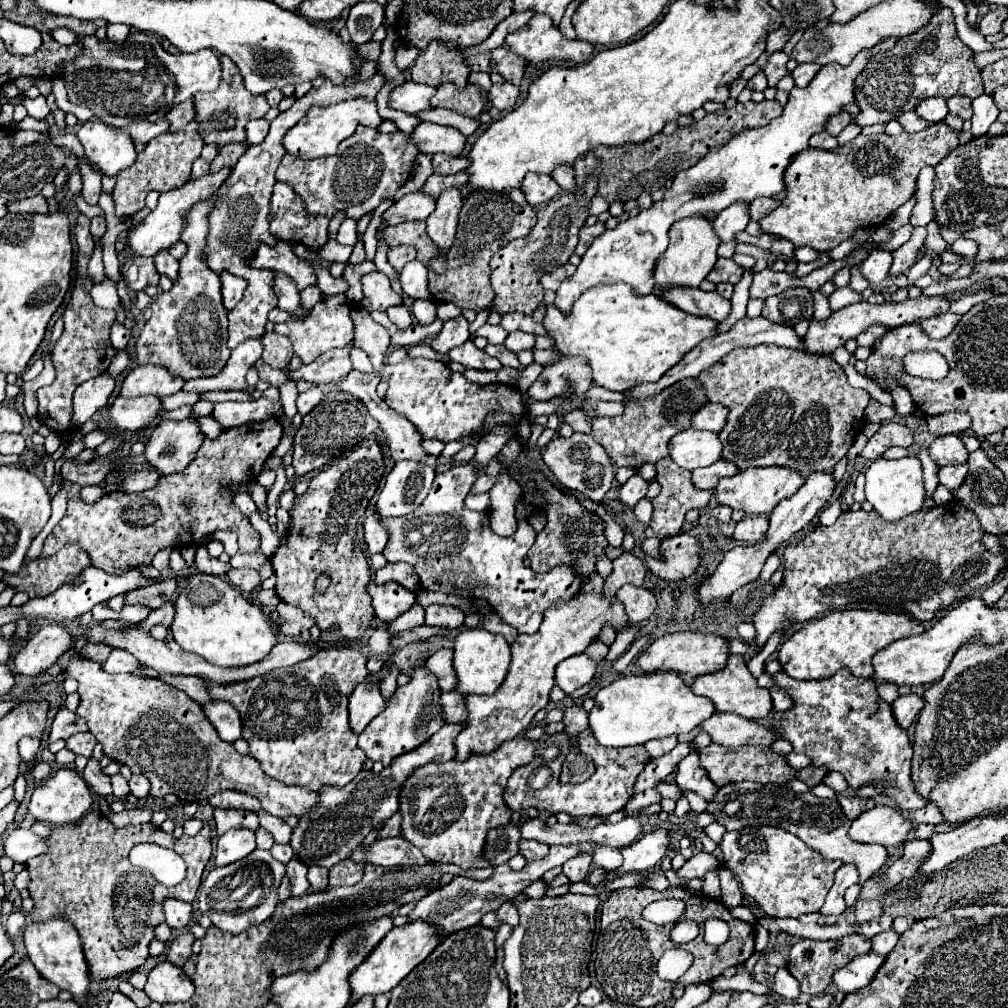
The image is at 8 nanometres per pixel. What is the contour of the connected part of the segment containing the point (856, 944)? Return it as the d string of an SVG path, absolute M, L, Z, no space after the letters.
M849 934L849 936L843 936L839 940L809 940L809 938L803 938L799 940L797 944L791 946L789 950L789 964L787 964L787 970L799 980L801 984L801 992L807 992L811 996L815 994L823 994L823 990L831 984L831 974L839 968L843 968L845 964L849 964L855 956L859 954L865 954L871 950L871 940L863 938L861 934Z

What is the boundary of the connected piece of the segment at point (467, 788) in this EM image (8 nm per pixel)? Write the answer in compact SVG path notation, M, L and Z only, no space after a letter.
M523 734L507 742L507 746L509 746L507 752L503 744L499 746L499 750L495 750L495 754L471 756L467 762L455 762L455 760L431 762L431 766L423 766L415 770L415 774L407 780L407 786L403 786L401 806L399 806L399 812L403 814L403 838L413 842L427 860L453 862L465 870L489 866L489 862L481 860L485 834L489 828L507 824L511 818L511 810L503 802L503 788L507 784L507 778L517 766L531 762L535 756L541 756L544 760L552 760L559 754L559 748L555 744L539 744L539 742L528 740Z

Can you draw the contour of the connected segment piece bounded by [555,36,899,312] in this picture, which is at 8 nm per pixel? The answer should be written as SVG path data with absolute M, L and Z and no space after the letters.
M891 36L879 44L861 50L851 66L825 64L807 88L793 88L789 102L783 108L783 114L771 120L767 126L751 128L727 142L723 148L711 150L707 158L697 162L693 168L677 174L673 186L665 192L663 200L653 202L651 208L641 210L635 218L623 220L613 230L605 230L583 254L577 272L567 278L555 298L555 306L561 312L569 312L573 302L589 288L601 284L619 284L625 282L633 286L639 294L651 294L651 266L655 258L667 248L669 228L689 216L707 216L719 214L733 202L753 202L755 198L771 198L783 190L783 172L797 152L809 148L809 138L817 132L823 132L829 118L843 112L849 104L855 104L855 78L865 70L867 62L877 54L891 50L899 38Z

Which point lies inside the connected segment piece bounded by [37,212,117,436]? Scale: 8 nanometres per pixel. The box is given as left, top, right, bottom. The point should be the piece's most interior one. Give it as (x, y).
(84, 351)

